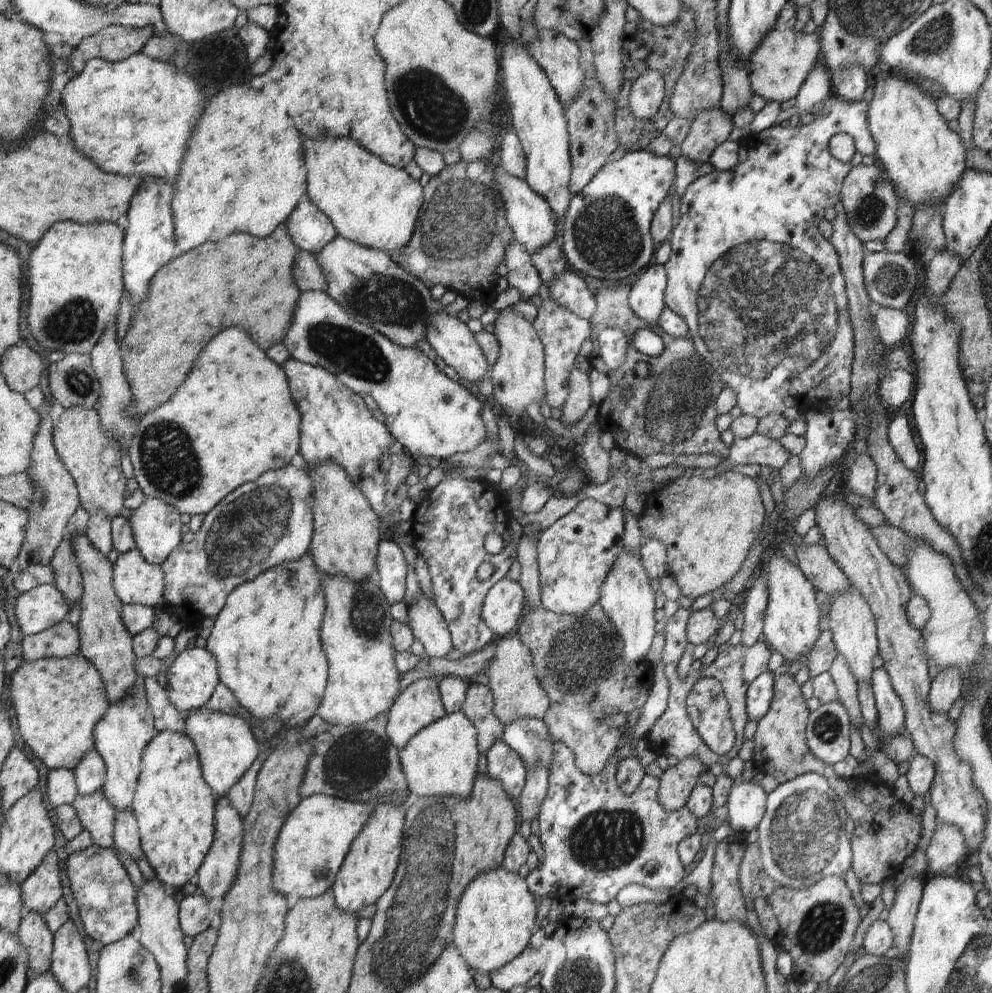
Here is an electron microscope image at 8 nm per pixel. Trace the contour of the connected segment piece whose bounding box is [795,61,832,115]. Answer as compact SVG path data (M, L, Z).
M819 61L811 68L796 96L795 106L799 109L799 115L808 113L814 104L832 94L830 74L831 71Z

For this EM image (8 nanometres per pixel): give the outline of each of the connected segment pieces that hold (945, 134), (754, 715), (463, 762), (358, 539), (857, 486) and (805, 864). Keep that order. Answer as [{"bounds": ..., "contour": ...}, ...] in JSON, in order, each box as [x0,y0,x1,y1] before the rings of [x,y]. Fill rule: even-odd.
[{"bounds":[867,76,967,208],"contour":[[[884,76],[878,77],[877,83],[873,88],[873,97],[869,100],[869,105],[867,108],[867,119],[869,132],[876,143],[877,150],[877,163],[884,168],[886,174],[889,176],[894,188],[896,188],[897,196],[904,196],[906,199],[910,200],[914,204],[914,208],[918,205],[923,205],[924,203],[931,203],[932,201],[944,203],[945,198],[955,189],[957,182],[959,181],[960,175],[967,169],[966,168],[966,145],[959,137],[959,134],[952,131],[948,127],[948,122],[942,118],[942,115],[937,109],[936,100],[934,100],[928,93],[922,91],[920,84],[916,84],[912,80],[905,79],[904,77],[899,78],[896,76]]]},{"bounds":[745,671,774,721],"contour":[[[766,671],[750,683],[745,698],[745,711],[749,721],[759,721],[770,710],[774,696],[774,681],[773,673]]]},{"bounds":[399,711,480,798],"contour":[[[462,711],[446,714],[420,729],[399,750],[399,761],[409,786],[408,792],[418,797],[446,795],[466,798],[472,792],[478,775],[480,754],[476,727],[466,715]]]},{"bounds":[303,461,380,582],"contour":[[[322,461],[313,467],[306,465],[303,471],[308,473],[313,484],[313,537],[309,553],[320,572],[330,576],[344,575],[354,582],[369,579],[376,568],[376,557],[380,540],[380,520],[368,499],[353,485],[346,471],[334,461]]]},{"bounds":[847,454,877,502],"contour":[[[858,454],[856,460],[849,466],[847,486],[860,496],[867,496],[873,502],[876,479],[877,468],[870,455]]]},{"bounds":[757,772,853,889],"contour":[[[809,772],[791,781],[779,783],[770,794],[767,794],[767,807],[757,826],[759,832],[757,843],[766,874],[775,880],[778,886],[797,889],[806,888],[824,877],[845,876],[853,857],[850,838],[845,831],[847,816],[842,800],[825,776]]]}]

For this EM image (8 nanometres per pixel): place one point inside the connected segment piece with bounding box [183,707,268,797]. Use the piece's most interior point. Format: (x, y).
(226, 745)

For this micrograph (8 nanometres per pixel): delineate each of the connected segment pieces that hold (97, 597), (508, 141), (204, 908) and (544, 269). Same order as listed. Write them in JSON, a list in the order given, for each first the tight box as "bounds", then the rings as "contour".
[{"bounds":[66,534,138,703],"contour":[[[66,534],[74,554],[79,571],[83,578],[83,593],[80,601],[79,655],[92,663],[100,673],[103,685],[107,690],[110,703],[115,703],[129,693],[138,678],[135,671],[137,657],[133,651],[133,634],[123,625],[121,610],[123,602],[115,593],[113,585],[113,564],[107,556],[97,551],[85,534]]]},{"bounds":[500,124,527,179],"contour":[[[512,124],[502,135],[500,148],[502,168],[509,175],[524,179],[527,173],[527,160],[522,143]]]},{"bounds":[179,895,213,937],"contour":[[[188,895],[179,903],[179,921],[183,933],[195,937],[197,934],[210,928],[213,911],[210,909],[209,900],[202,896]]]},{"bounds":[531,238,568,285],"contour":[[[554,238],[547,245],[541,246],[531,257],[533,265],[546,285],[568,268],[559,238]]]}]

